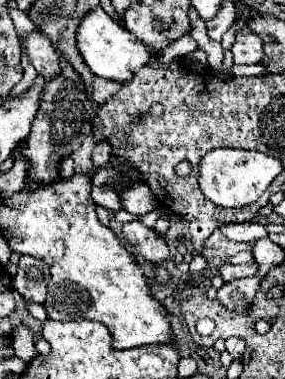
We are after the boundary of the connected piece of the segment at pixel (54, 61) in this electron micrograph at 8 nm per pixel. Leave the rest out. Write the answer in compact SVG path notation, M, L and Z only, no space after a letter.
M32 31L28 35L22 37L22 43L26 47L28 59L34 65L34 69L44 75L46 79L52 79L58 75L60 71L60 57L54 51L52 43L48 41L48 37L40 31Z

